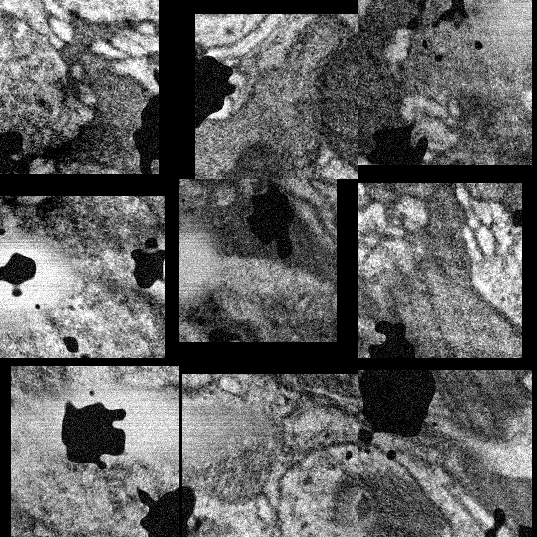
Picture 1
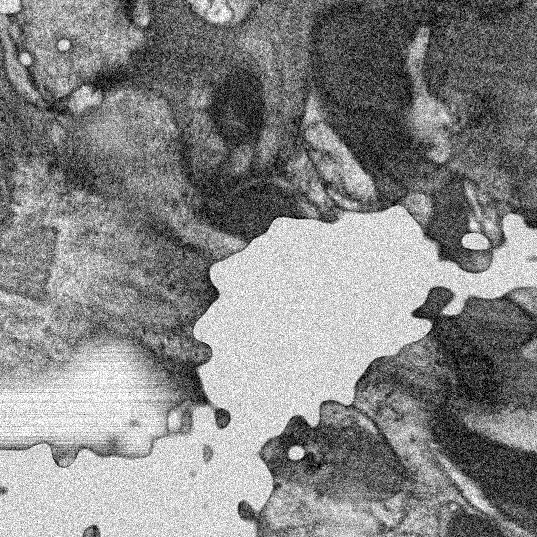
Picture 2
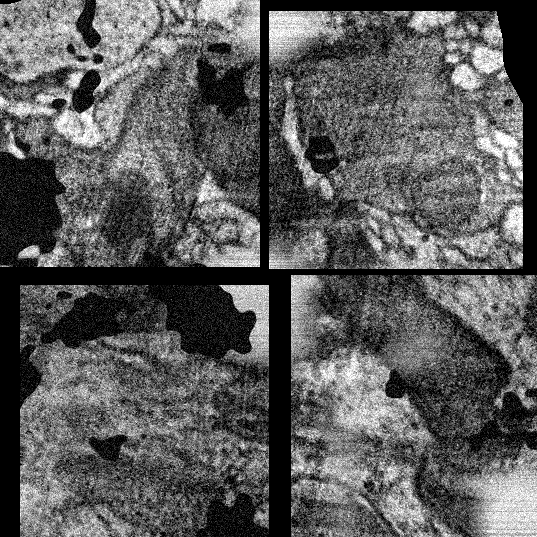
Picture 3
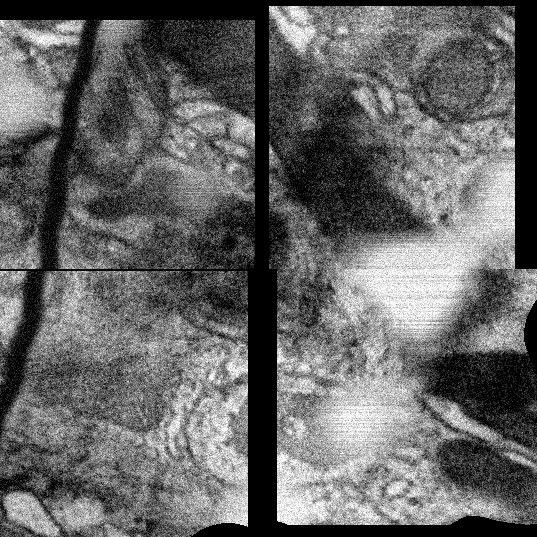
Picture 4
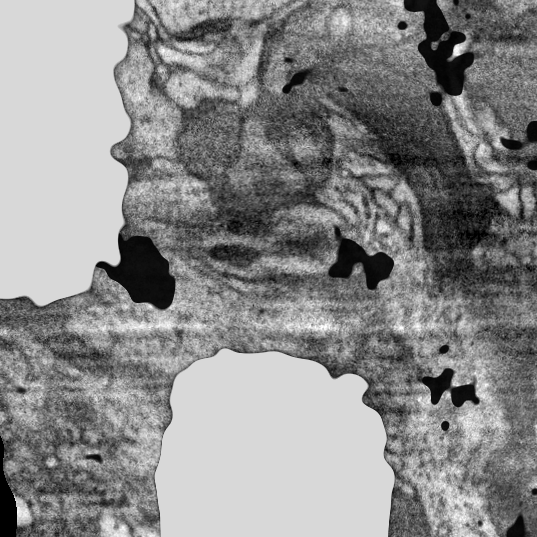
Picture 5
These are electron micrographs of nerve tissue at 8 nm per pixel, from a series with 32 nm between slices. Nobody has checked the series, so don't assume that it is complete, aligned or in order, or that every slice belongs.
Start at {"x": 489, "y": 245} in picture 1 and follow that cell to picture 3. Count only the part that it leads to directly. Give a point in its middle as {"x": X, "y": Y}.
{"x": 390, "y": 236}

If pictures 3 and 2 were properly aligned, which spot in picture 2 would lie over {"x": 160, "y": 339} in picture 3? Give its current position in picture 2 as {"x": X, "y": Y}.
{"x": 230, "y": 243}

